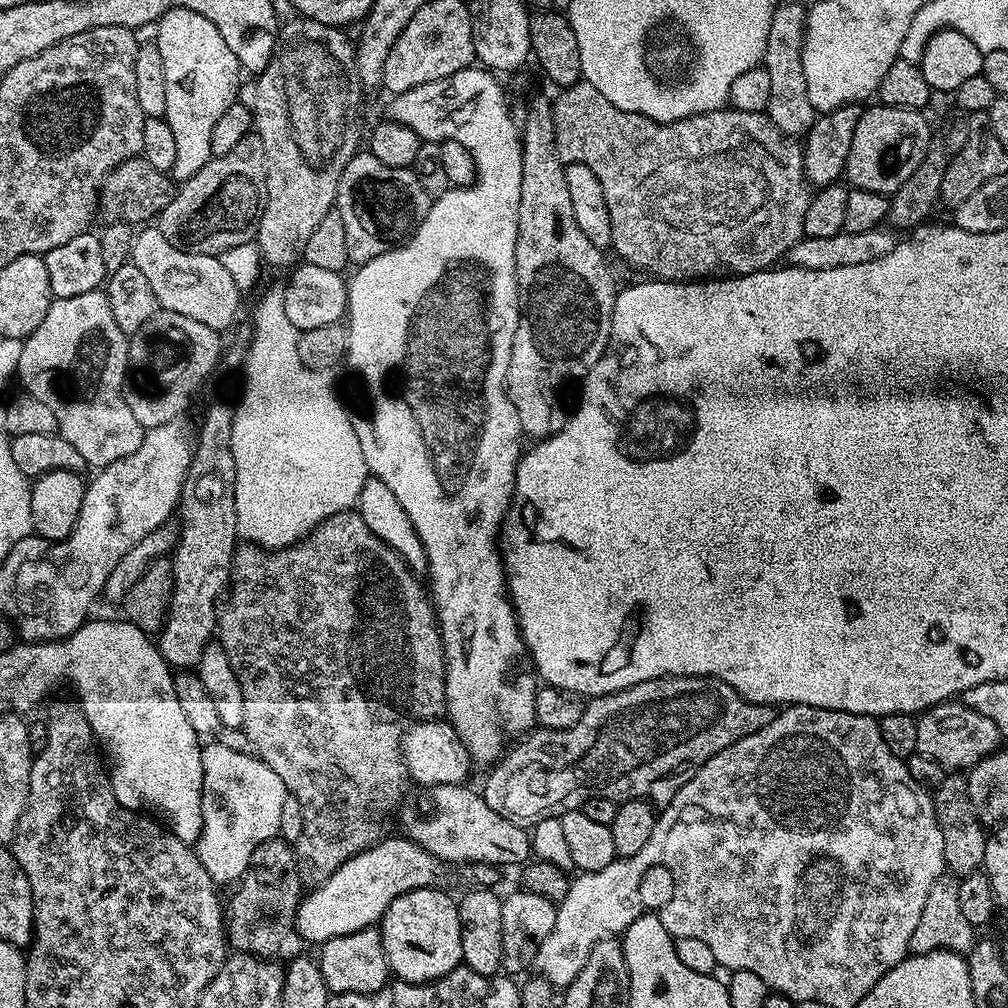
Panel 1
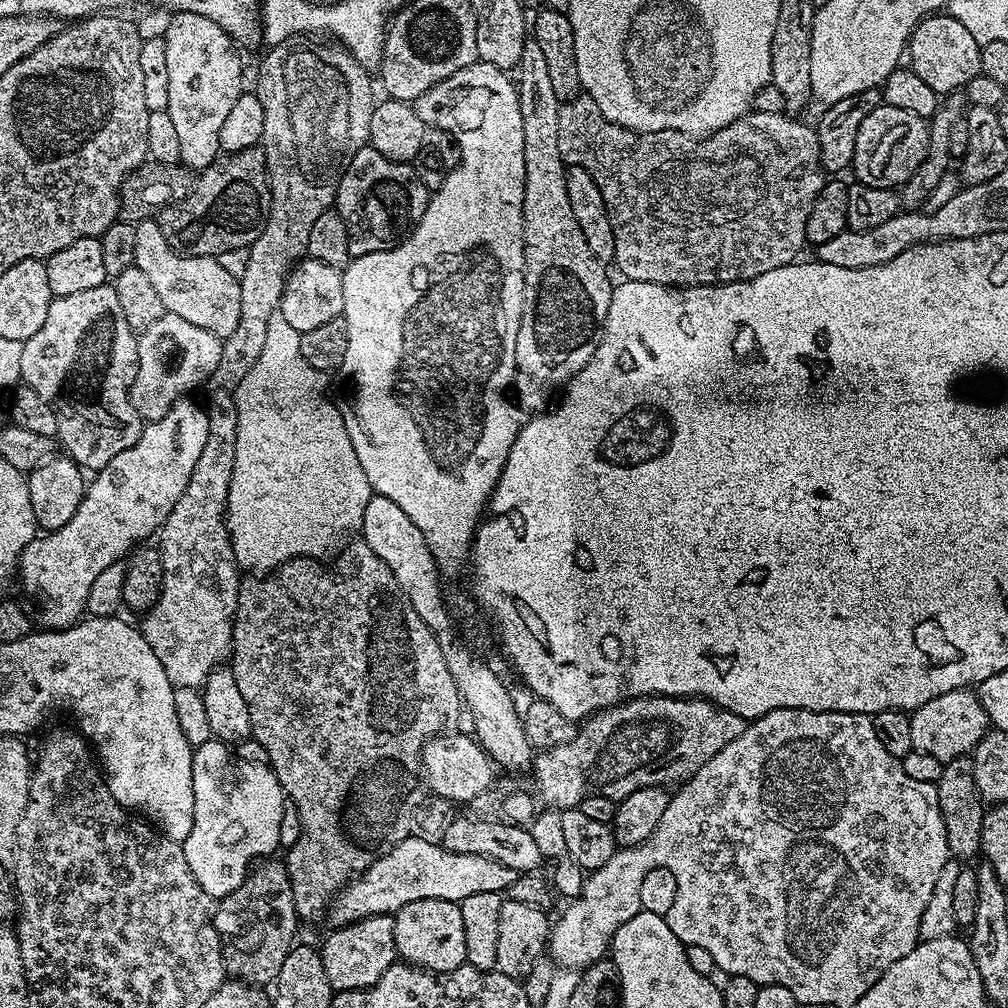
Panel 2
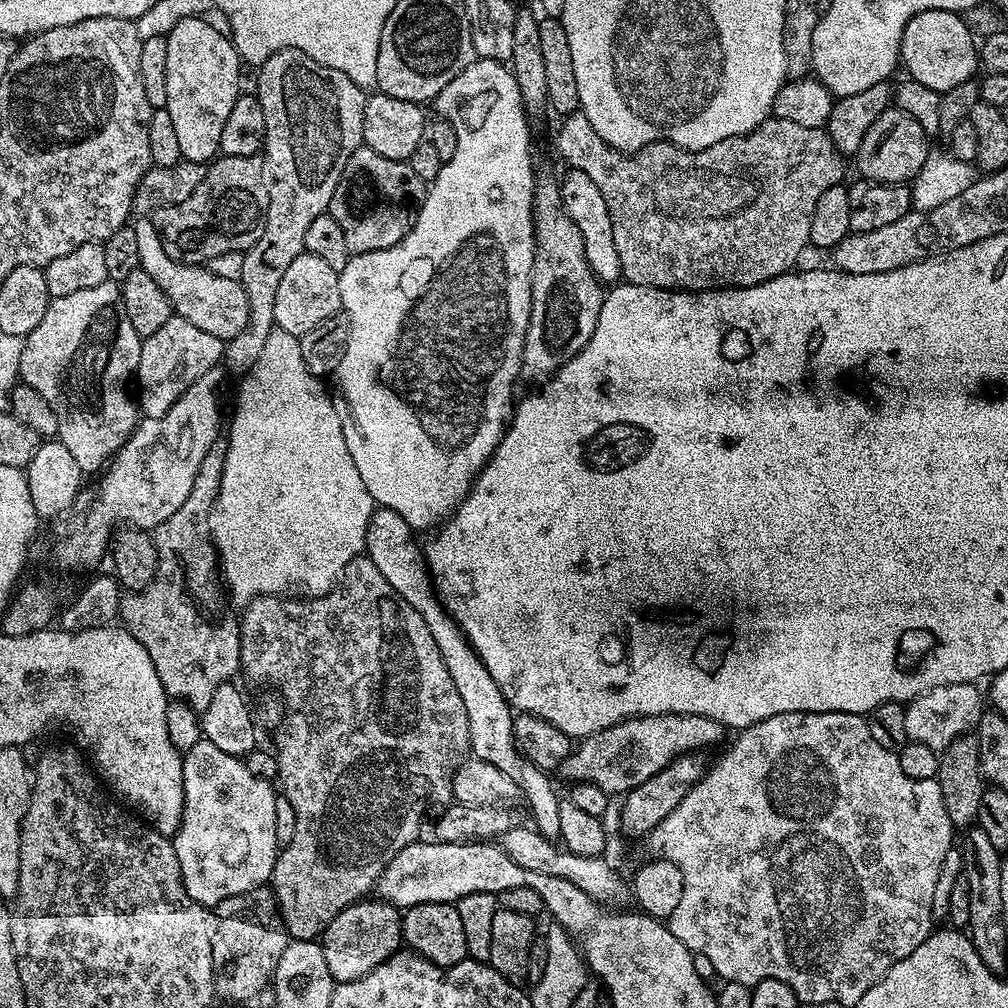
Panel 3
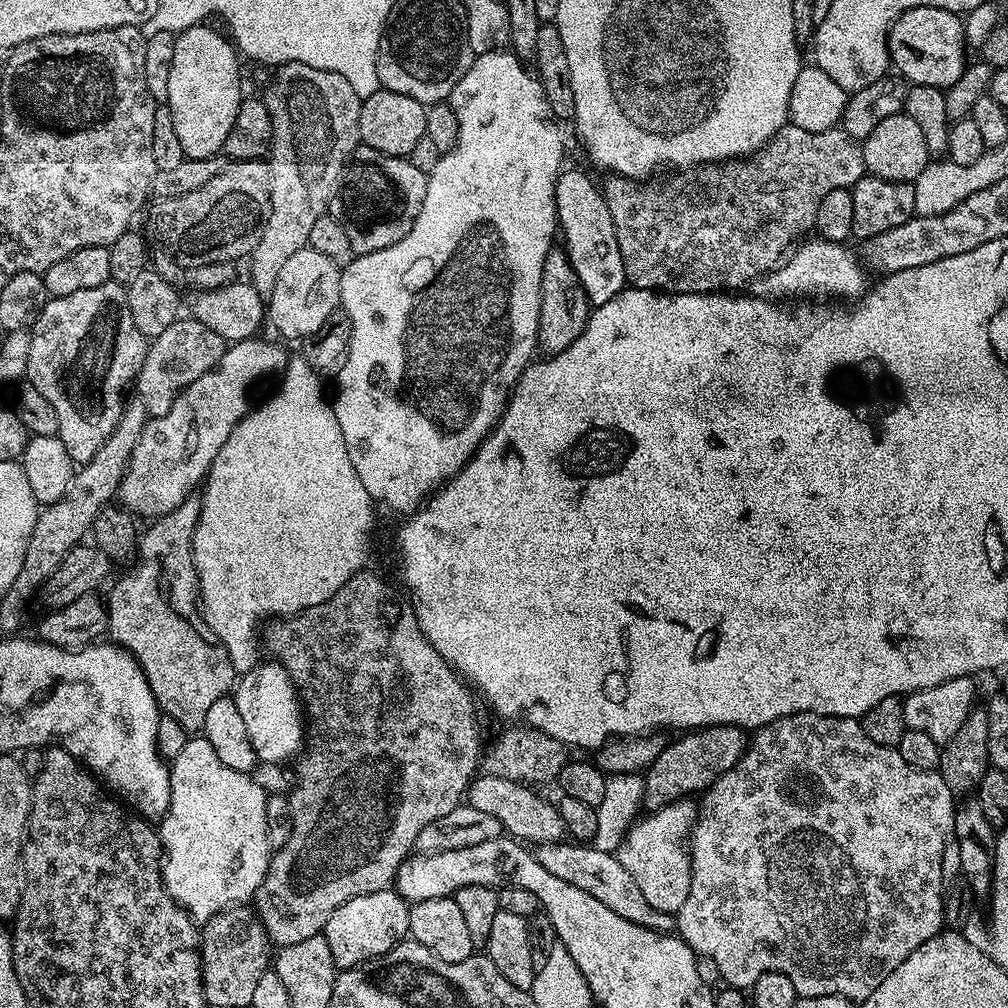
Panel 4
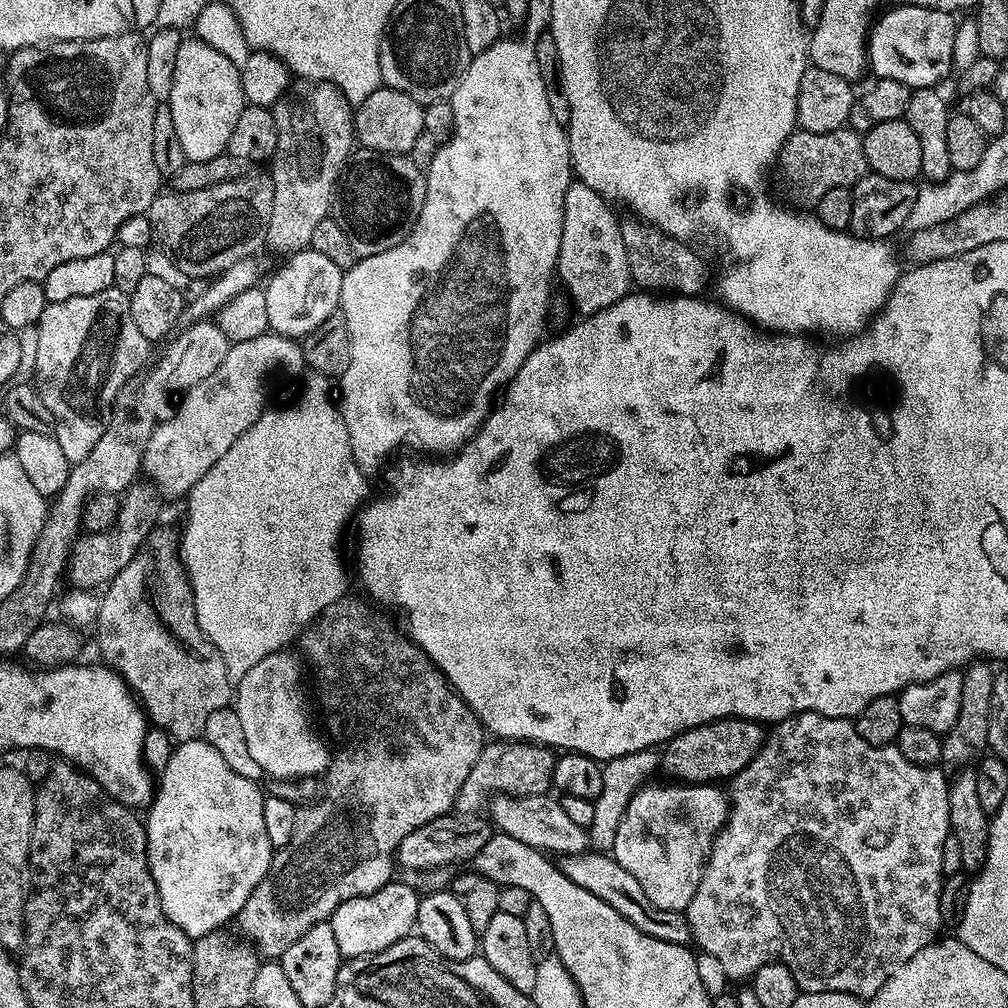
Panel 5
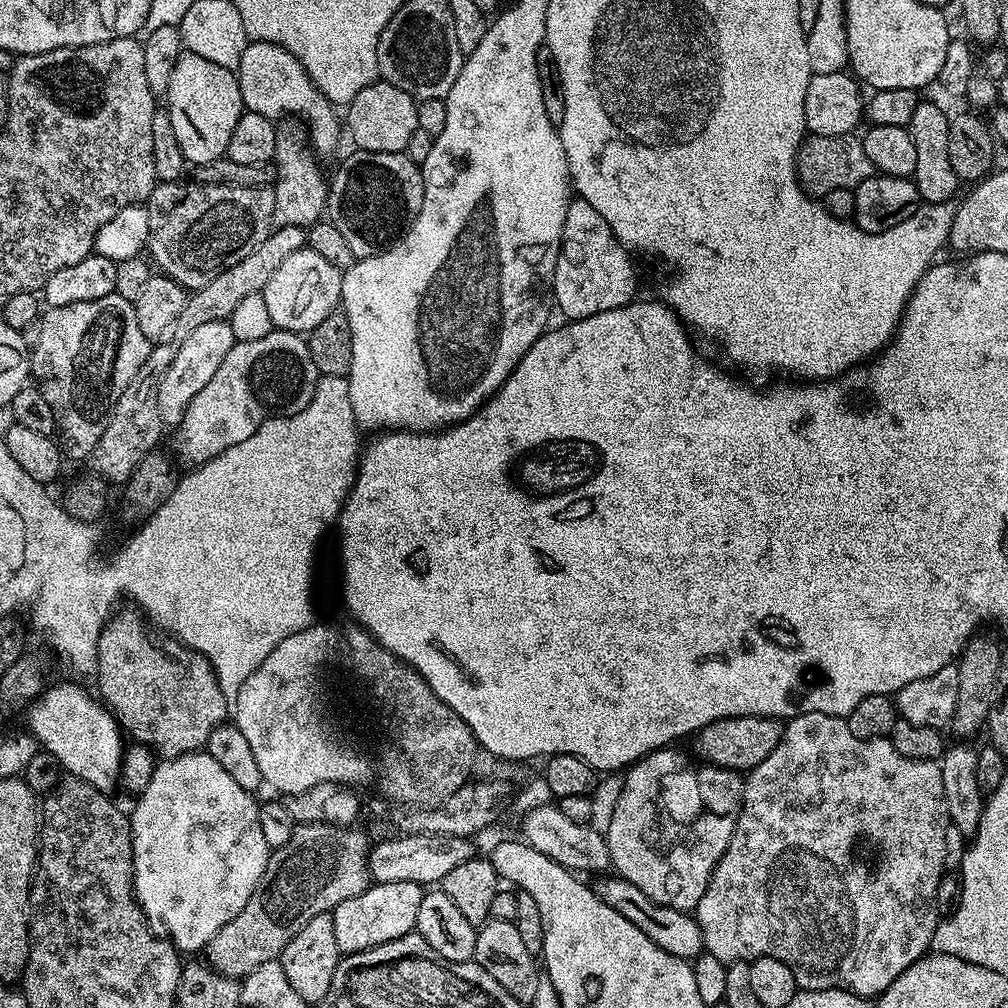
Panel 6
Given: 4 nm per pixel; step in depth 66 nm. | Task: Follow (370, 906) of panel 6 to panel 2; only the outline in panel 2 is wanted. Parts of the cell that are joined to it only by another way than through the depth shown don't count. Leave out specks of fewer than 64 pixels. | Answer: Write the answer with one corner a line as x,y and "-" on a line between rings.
391,915
367,916
329,933
324,940
324,948
319,949
319,954
333,993
374,986
374,982
378,982
378,978
386,974
389,966
397,963
394,919

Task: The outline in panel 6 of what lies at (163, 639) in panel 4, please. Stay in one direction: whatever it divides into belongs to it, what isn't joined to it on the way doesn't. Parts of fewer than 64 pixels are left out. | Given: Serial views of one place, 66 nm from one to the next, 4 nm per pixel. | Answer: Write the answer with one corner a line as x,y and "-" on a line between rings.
136,610
131,611
117,611
105,624
98,638
94,667
96,667
96,684
100,687
99,699
116,717
121,729
129,737
132,735
131,739
135,743
144,744
152,749
157,757
171,758
201,751
207,745
213,730
219,724
225,723
227,716
224,715
227,712
229,715
230,712
229,699
222,694
212,663
199,652
184,647
175,638
151,636
148,633
149,625
142,619
141,613

